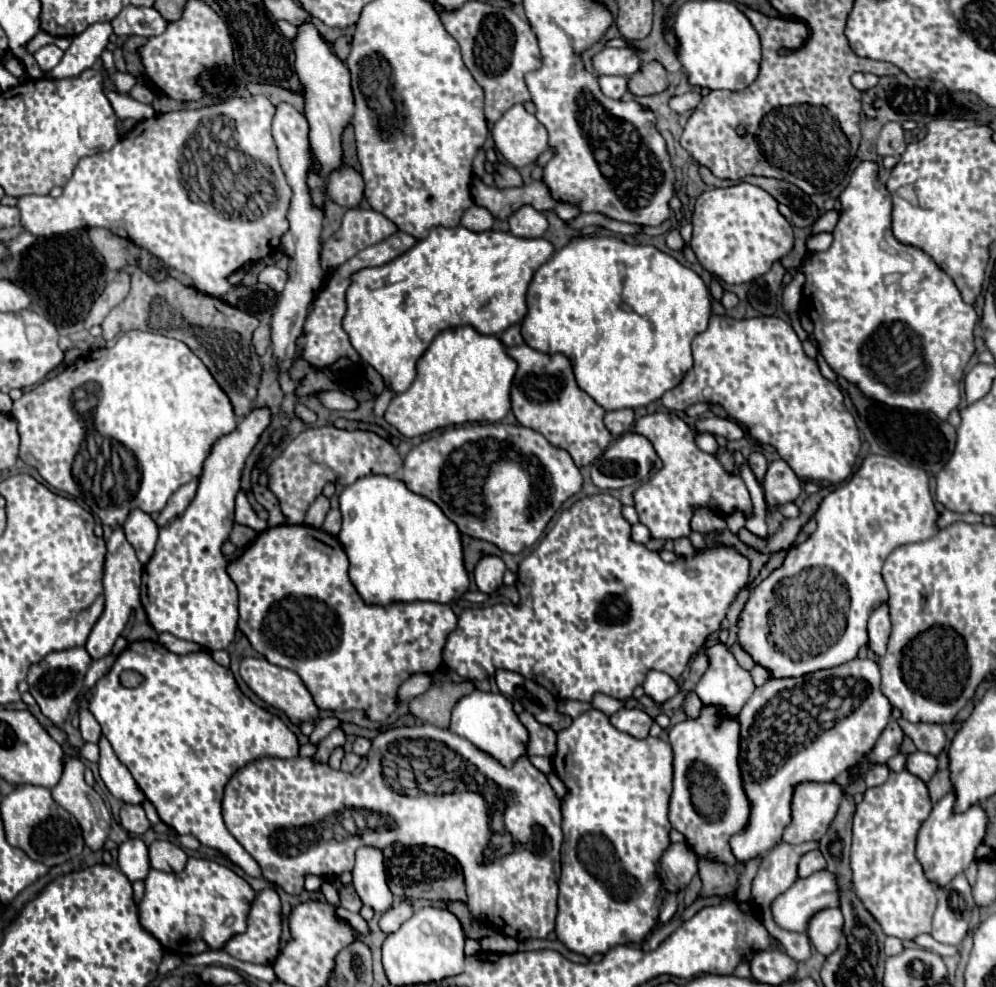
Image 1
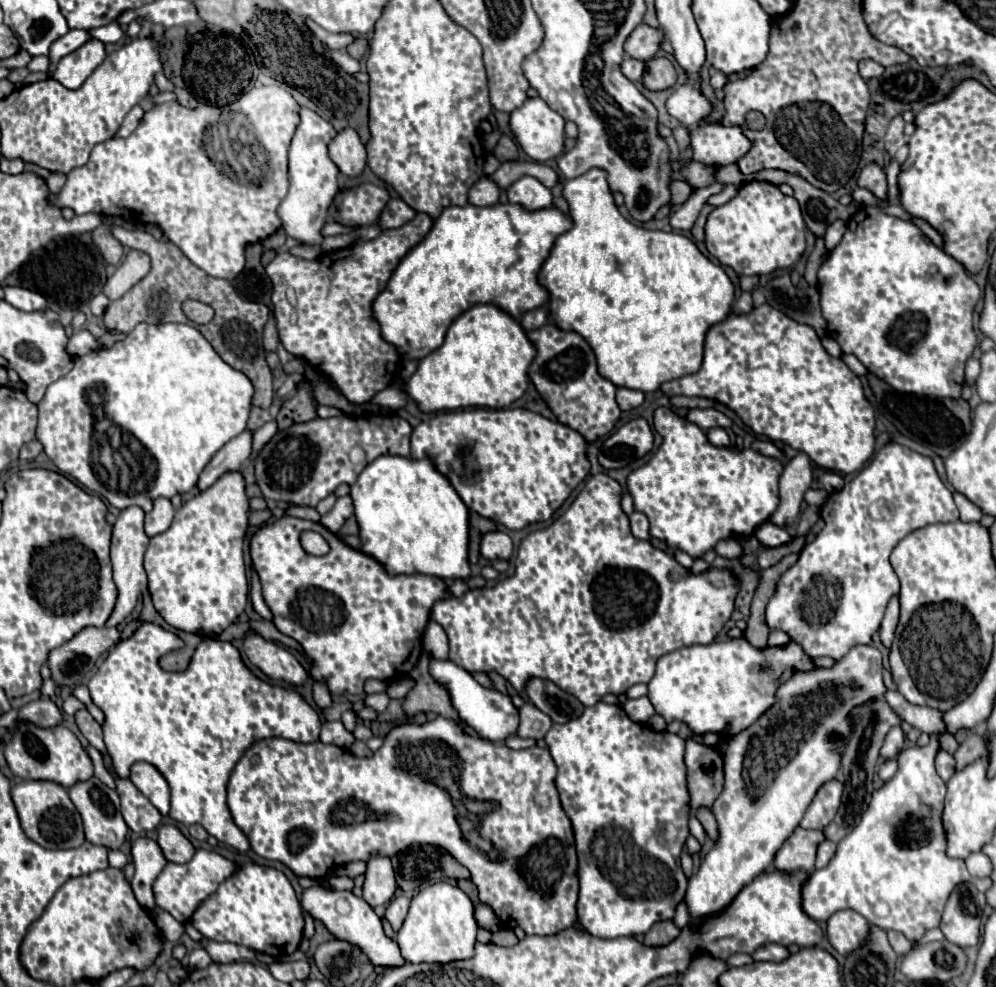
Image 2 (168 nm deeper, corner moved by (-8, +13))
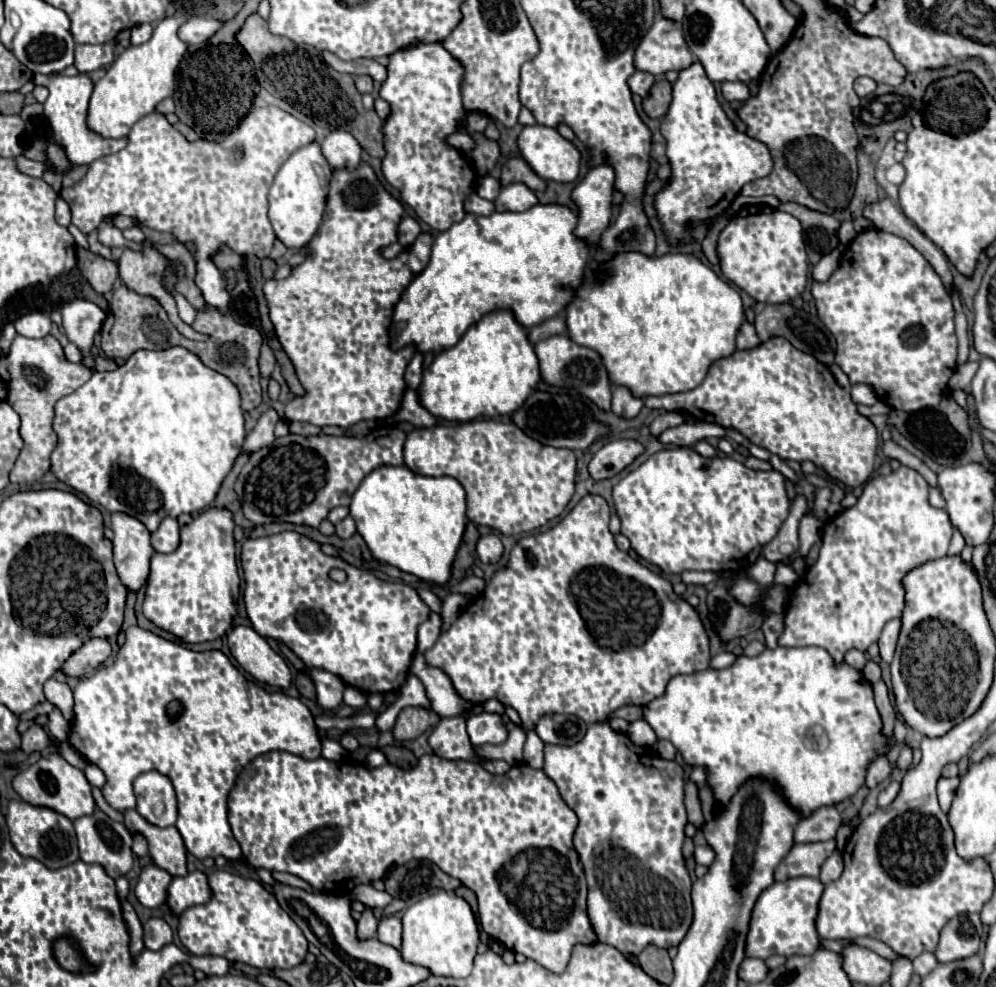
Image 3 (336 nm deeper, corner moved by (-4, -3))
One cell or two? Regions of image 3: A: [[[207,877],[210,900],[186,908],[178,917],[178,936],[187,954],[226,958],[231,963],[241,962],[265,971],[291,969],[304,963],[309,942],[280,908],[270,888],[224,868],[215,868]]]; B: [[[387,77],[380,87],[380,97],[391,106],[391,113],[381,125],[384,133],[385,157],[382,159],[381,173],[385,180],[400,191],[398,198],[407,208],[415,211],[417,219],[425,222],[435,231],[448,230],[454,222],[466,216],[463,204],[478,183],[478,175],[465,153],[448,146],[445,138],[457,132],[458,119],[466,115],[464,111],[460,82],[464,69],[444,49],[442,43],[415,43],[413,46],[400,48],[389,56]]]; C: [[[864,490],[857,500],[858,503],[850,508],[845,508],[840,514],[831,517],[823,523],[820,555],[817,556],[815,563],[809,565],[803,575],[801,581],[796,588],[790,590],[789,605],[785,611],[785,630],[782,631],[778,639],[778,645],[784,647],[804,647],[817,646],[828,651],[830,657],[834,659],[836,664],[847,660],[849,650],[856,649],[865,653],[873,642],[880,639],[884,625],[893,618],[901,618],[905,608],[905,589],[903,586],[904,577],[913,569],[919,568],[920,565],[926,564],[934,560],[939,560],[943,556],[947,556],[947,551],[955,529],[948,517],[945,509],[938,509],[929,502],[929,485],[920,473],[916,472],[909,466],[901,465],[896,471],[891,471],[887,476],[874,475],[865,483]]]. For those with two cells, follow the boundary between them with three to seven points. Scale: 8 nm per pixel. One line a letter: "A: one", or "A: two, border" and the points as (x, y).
A: one
B: one
C: one

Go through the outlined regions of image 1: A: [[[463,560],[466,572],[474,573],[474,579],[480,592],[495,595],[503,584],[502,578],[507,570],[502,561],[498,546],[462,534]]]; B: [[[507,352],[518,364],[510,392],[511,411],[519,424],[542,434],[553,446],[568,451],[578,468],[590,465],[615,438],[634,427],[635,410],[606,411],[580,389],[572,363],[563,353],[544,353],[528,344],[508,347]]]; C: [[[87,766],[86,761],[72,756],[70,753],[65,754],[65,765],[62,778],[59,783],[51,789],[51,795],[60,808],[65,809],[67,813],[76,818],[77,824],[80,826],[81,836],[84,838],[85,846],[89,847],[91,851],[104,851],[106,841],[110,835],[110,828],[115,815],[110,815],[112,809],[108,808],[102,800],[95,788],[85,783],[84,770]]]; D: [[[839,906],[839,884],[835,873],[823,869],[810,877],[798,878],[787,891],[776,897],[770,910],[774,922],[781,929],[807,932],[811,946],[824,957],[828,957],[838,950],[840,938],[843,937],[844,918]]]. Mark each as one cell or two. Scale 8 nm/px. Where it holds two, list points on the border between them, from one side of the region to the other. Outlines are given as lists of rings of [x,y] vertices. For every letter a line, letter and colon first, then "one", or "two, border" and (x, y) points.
A: two, border (499, 556), (496, 554), (484, 554), (476, 562), (473, 571)
B: two, border (607, 411), (602, 420), (614, 438)
C: one
D: two, border (838, 908), (829, 907), (819, 911), (808, 922), (807, 931)

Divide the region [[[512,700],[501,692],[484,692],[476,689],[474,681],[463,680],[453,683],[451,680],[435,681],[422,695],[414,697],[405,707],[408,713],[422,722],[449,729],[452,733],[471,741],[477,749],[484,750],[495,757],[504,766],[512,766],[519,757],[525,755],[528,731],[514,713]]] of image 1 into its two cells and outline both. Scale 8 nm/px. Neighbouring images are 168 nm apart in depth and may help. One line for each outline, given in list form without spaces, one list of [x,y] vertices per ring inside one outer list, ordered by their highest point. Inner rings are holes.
[[[435,681],[424,694],[406,703],[406,711],[422,722],[449,729],[452,708],[462,696],[469,695],[475,689],[474,681]]]
[[[472,690],[464,695],[452,708],[449,731],[471,741],[477,749],[484,750],[491,757],[495,757],[504,766],[512,766],[519,757],[525,755],[525,745],[528,742],[528,731],[514,713],[512,700],[501,692],[493,690],[484,692]]]

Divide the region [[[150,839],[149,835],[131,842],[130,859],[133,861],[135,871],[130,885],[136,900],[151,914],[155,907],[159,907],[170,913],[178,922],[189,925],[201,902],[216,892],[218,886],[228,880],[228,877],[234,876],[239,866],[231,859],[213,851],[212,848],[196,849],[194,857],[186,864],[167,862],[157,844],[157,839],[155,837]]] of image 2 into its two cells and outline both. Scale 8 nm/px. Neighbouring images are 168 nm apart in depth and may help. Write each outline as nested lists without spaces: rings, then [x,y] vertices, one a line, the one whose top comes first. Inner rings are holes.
[[[155,837],[137,838],[131,842],[130,859],[134,864],[134,878],[130,881],[136,900],[149,913],[153,913],[156,903],[152,891],[153,882],[167,864],[166,857],[157,844]]]
[[[212,848],[196,849],[194,857],[186,864],[167,862],[152,886],[156,907],[170,913],[178,922],[189,925],[201,902],[216,892],[218,886],[228,880],[228,877],[234,876],[237,869],[239,866],[236,862],[221,856]]]

